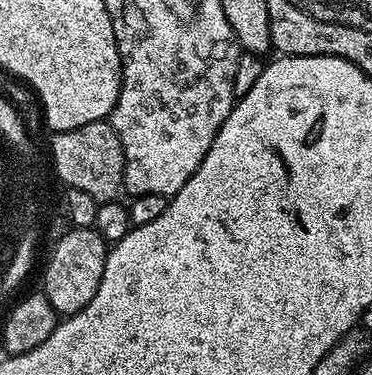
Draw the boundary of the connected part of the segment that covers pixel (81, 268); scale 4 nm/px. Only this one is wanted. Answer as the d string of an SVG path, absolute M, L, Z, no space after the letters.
M70 227L66 230L40 273L40 279L46 282L48 287L46 298L58 314L79 313L90 302L92 295L96 295L96 287L100 287L100 279L104 275L107 252L108 242L97 229Z

